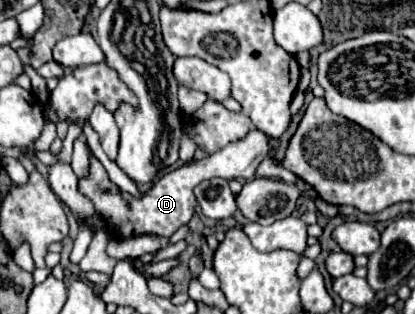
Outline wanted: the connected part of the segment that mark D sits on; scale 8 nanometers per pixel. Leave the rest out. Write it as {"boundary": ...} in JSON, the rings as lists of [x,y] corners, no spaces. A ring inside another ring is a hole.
{"boundary":[[[252,129],[244,139],[228,143],[224,149],[204,157],[204,159],[192,159],[190,163],[184,163],[166,175],[162,175],[148,191],[142,193],[142,197],[134,197],[122,189],[118,189],[104,165],[94,157],[92,151],[88,151],[90,157],[90,171],[86,177],[80,177],[80,193],[88,197],[96,209],[96,215],[100,215],[106,223],[106,229],[112,233],[114,239],[130,239],[130,237],[140,237],[140,235],[156,235],[156,237],[170,237],[180,225],[188,223],[196,211],[196,197],[192,189],[212,177],[222,177],[222,179],[250,179],[256,173],[256,167],[260,161],[268,155],[268,139],[262,131]]]}

